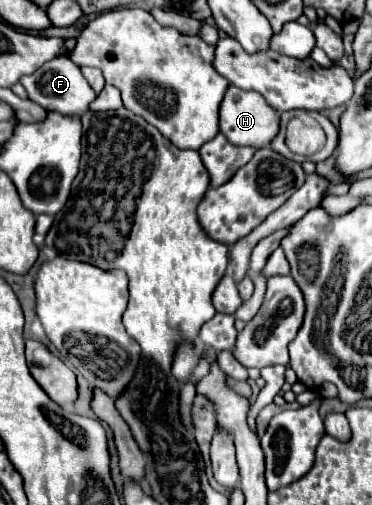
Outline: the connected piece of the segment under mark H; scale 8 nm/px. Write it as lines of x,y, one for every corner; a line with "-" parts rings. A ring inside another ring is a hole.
230,86
220,104
220,132
234,146
254,146
254,148
268,146
278,132
278,112
266,104
262,94

